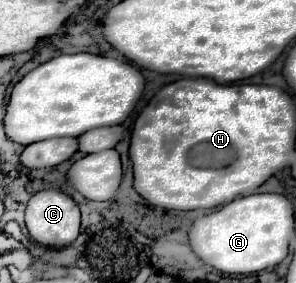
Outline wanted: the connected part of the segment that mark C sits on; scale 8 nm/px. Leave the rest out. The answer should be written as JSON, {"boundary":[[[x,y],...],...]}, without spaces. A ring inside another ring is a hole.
{"boundary":[[[41,190],[27,204],[25,224],[37,244],[63,248],[79,236],[79,206],[61,190]]]}

